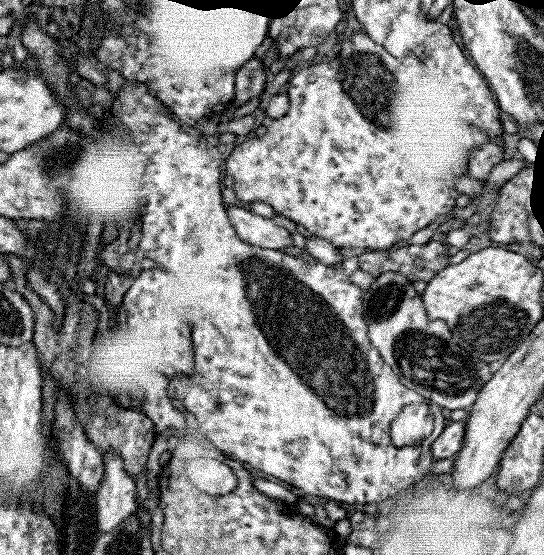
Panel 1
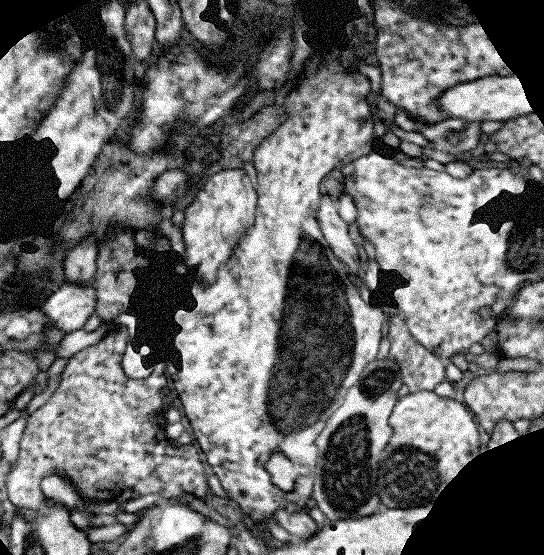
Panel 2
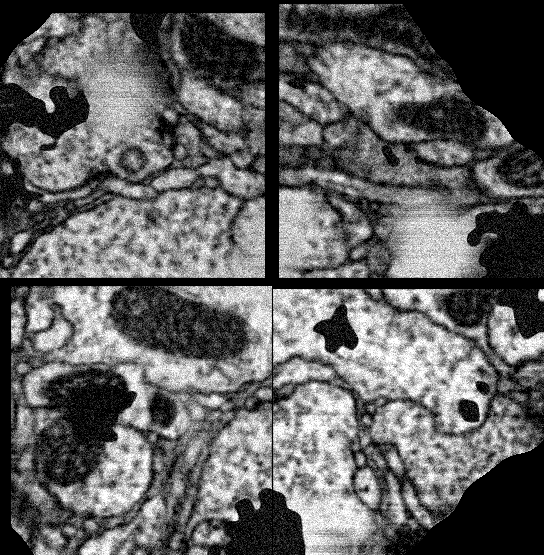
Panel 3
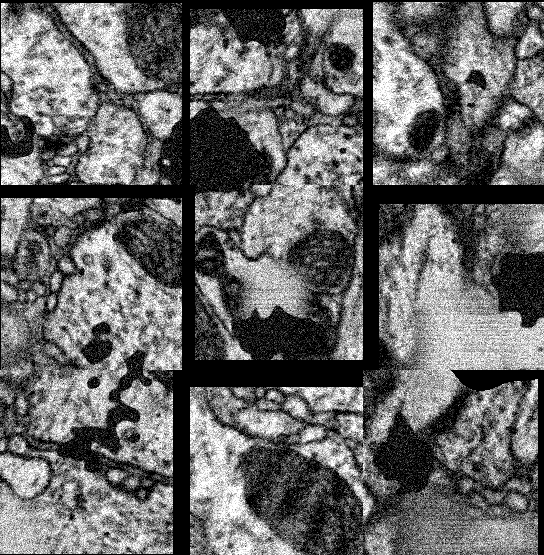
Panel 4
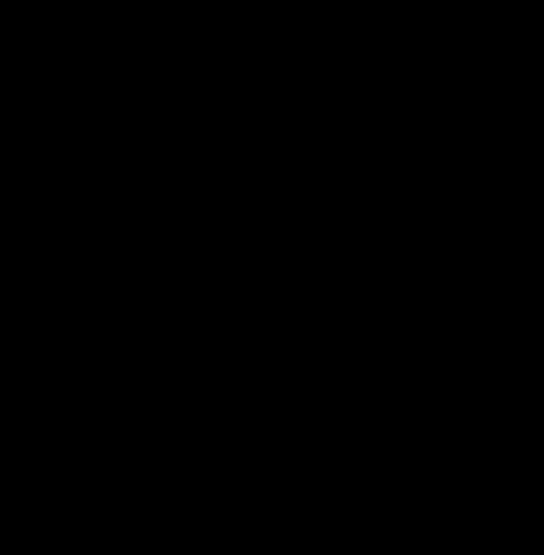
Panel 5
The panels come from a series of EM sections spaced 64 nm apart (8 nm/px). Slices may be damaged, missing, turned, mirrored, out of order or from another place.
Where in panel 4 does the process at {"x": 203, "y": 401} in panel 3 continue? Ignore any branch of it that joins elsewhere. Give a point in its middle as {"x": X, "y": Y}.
{"x": 294, "y": 407}

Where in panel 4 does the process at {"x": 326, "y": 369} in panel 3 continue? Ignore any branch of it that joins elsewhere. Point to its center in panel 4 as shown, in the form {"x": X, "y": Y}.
{"x": 269, "y": 425}

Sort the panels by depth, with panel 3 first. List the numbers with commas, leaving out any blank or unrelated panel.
3, 1, 2, 4

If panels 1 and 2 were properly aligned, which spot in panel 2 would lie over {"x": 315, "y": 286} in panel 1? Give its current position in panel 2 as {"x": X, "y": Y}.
{"x": 353, "y": 318}

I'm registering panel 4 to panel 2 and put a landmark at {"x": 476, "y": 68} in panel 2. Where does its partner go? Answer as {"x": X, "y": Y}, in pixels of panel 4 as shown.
{"x": 509, "y": 387}

